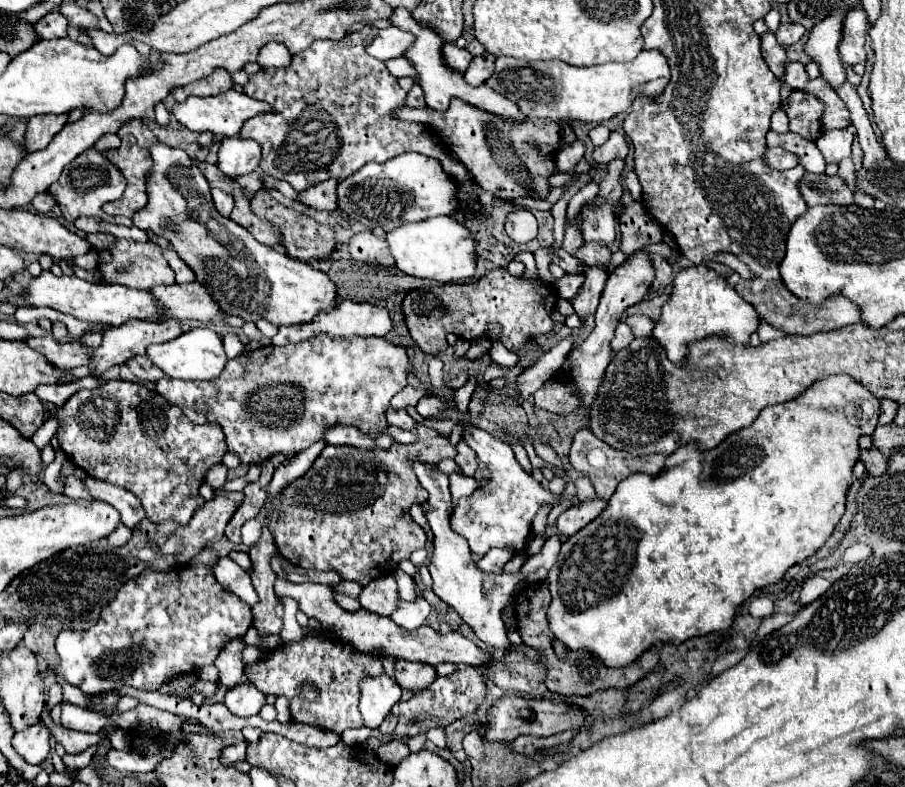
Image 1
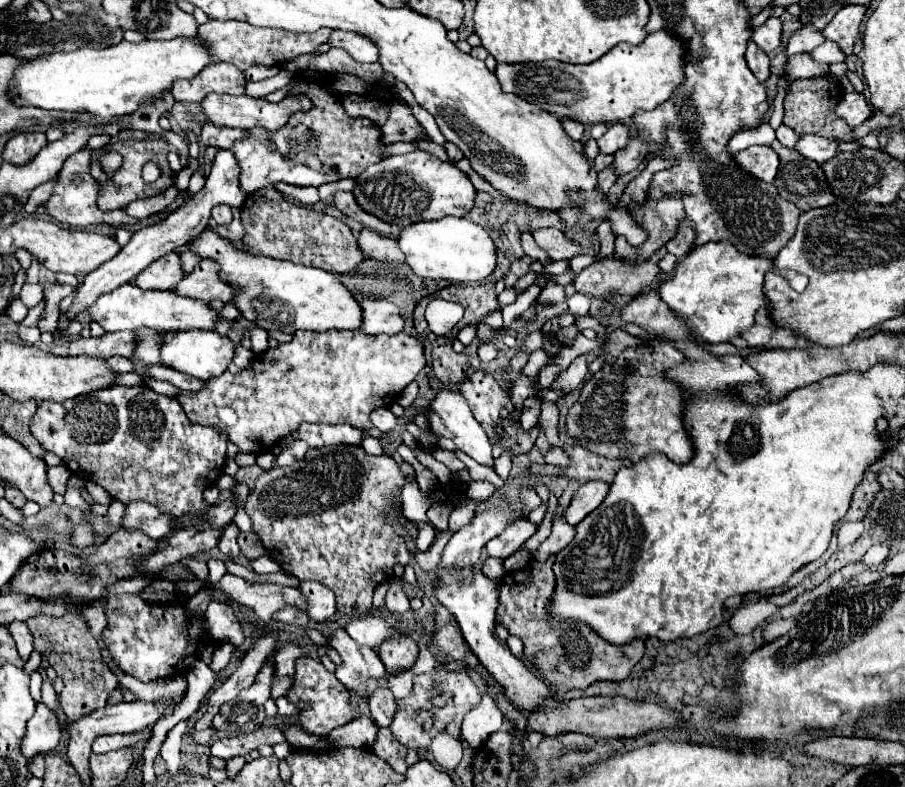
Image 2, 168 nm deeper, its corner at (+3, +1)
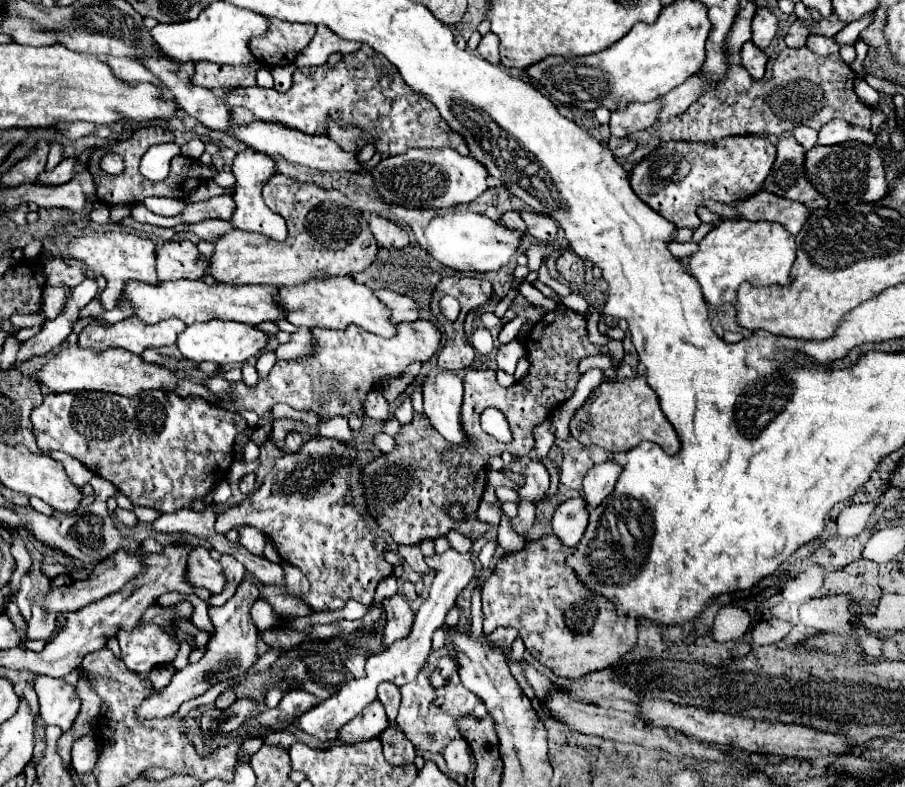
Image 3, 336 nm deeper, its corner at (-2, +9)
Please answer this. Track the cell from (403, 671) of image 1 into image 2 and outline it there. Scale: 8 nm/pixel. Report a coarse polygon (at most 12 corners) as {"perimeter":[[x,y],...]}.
{"perimeter":[[397,636],[379,648],[387,670],[415,664],[419,646],[413,636]]}

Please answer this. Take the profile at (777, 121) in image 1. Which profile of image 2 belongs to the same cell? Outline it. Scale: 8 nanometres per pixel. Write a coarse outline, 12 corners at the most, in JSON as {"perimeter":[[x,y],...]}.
{"perimeter":[[781,124],[777,140],[787,148],[795,148],[799,134]]}

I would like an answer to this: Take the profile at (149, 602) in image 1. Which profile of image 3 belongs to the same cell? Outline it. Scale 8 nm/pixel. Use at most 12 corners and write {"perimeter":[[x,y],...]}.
{"perimeter":[[152,622],[120,630],[122,662],[136,674],[172,664],[180,646]]}

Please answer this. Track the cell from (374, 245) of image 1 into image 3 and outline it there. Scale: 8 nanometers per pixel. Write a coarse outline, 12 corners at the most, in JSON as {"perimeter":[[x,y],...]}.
{"perimeter":[[378,214],[368,218],[370,232],[382,248],[406,248],[408,232],[402,224]]}

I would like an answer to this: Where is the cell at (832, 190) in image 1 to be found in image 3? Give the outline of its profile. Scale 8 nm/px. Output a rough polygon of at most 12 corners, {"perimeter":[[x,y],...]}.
{"perimeter":[[782,138],[778,158],[764,182],[776,196],[826,208],[806,178],[806,152]]}

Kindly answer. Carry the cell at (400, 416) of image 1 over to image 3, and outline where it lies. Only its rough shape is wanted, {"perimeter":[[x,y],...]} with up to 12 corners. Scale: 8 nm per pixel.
{"perimeter":[[378,390],[368,394],[366,414],[388,420],[390,404]]}

